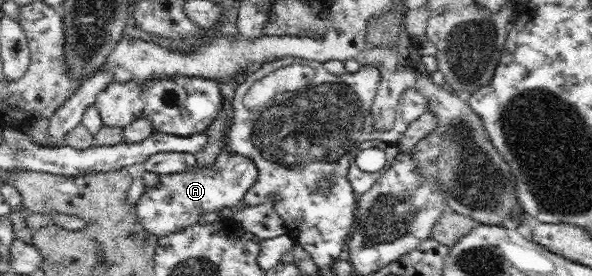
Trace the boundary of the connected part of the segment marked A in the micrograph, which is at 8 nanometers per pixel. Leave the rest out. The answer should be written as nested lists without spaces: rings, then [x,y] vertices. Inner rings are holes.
[[[222,151],[211,166],[193,167],[158,177],[159,182],[155,186],[146,186],[145,194],[135,205],[139,222],[159,239],[197,224],[207,212],[218,213],[223,208],[234,210],[239,207],[249,188],[257,185],[259,170],[253,159],[233,151]]]

